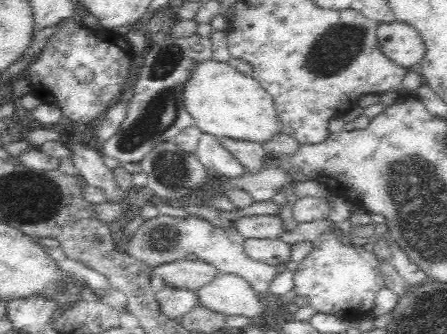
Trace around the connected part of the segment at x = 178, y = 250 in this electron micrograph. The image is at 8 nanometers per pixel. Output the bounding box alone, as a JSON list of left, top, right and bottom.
[122,214,276,299]

